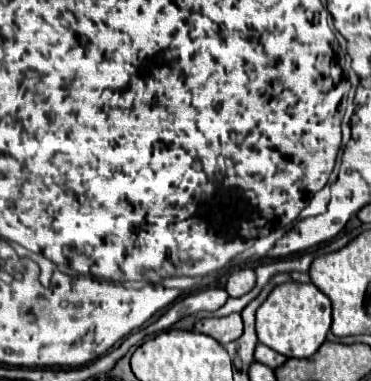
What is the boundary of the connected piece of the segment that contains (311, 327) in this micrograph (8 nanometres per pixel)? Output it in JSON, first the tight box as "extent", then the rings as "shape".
{"extent":[257,282,331,358],"shape":[[[285,282],[271,290],[267,300],[257,308],[259,342],[287,358],[311,358],[325,342],[331,328],[331,300],[313,284]]]}

